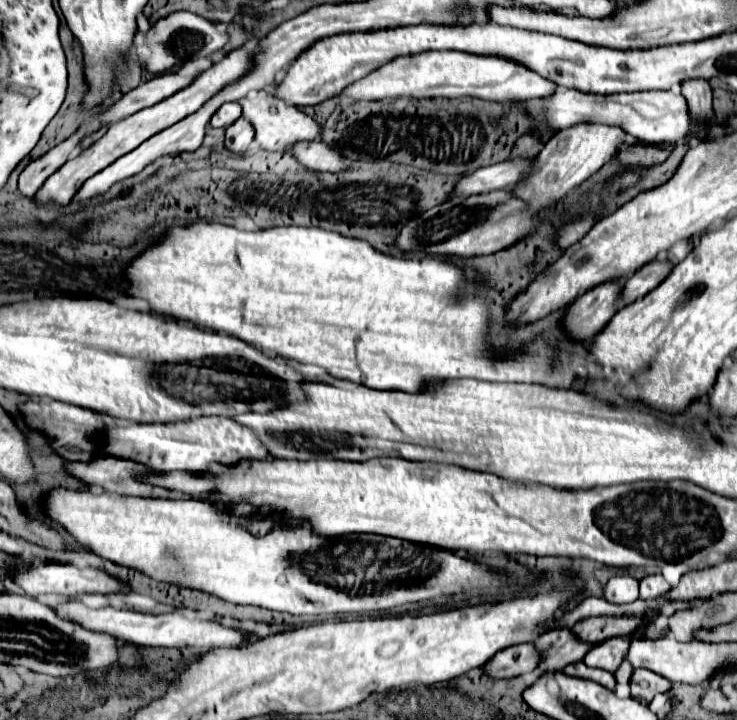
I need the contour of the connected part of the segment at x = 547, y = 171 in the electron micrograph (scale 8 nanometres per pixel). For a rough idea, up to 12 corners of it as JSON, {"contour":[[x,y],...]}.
{"contour":[[620,127],[560,129],[512,191],[528,209],[556,205],[608,163]]}

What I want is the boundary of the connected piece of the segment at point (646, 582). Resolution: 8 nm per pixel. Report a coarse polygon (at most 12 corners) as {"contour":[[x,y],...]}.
{"contour":[[658,575],[640,581],[640,599],[658,599],[672,587]]}

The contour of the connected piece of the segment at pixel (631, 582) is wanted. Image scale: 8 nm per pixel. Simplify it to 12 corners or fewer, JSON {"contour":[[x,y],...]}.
{"contour":[[616,575],[604,587],[604,599],[616,605],[638,599],[638,581]]}

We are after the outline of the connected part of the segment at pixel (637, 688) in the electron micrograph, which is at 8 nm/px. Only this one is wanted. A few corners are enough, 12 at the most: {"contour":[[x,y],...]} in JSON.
{"contour":[[648,669],[630,681],[634,699],[650,699],[672,689],[672,681]]}

